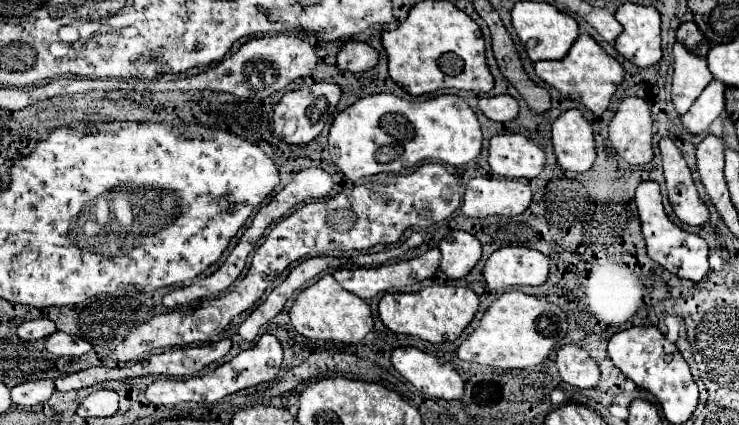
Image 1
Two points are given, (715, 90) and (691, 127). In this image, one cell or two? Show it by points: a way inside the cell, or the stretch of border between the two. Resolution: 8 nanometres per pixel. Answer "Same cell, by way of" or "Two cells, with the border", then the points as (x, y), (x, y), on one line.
Same cell, by way of (704, 109)

